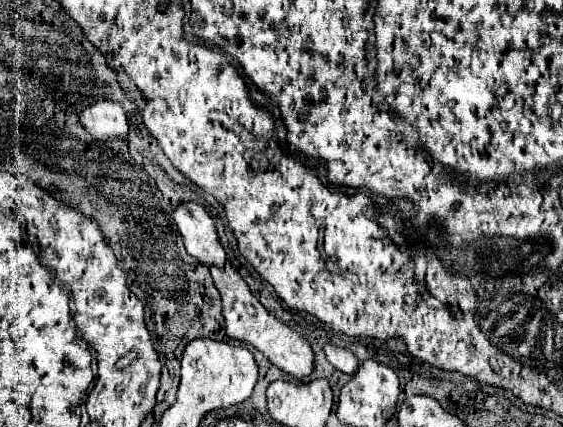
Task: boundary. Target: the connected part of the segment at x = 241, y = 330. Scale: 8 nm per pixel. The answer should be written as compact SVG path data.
M226 262L224 268L210 268L210 274L214 278L214 284L222 296L222 312L226 318L226 332L230 338L242 340L242 342L250 342L252 346L256 346L274 366L278 366L280 370L292 374L294 378L306 378L312 374L314 370L314 352L312 346L308 342L306 336L302 336L300 332L296 332L294 328L282 324L276 316L272 316L250 292L248 284L242 280L242 276L232 268L230 262Z

